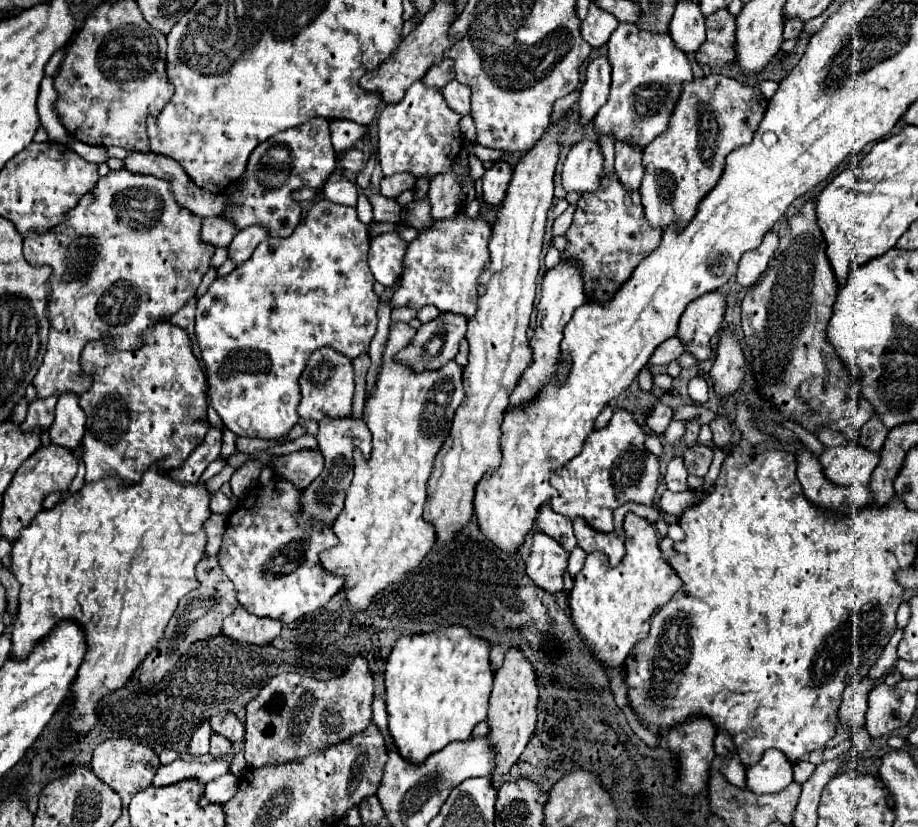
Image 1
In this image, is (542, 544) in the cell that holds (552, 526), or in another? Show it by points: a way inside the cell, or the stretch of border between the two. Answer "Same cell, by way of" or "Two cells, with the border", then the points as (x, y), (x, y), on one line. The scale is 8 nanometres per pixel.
Two cells, with the border (538, 531), (547, 534), (547, 536), (562, 544), (562, 547), (569, 553)

